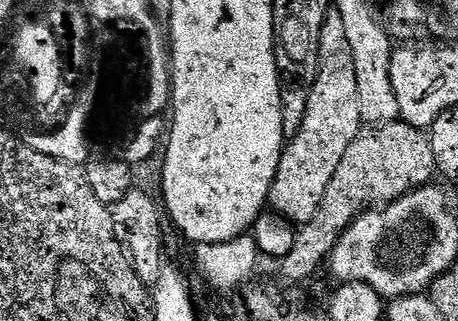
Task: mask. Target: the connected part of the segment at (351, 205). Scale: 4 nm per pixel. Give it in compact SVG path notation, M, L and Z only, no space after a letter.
M401 120L391 121L385 125L362 127L354 143L346 147L346 155L342 155L342 163L338 163L338 171L334 171L334 179L330 179L330 187L326 187L326 195L322 195L322 203L318 211L314 211L314 219L299 226L294 239L294 247L290 247L290 255L279 258L280 273L285 277L283 280L288 283L296 283L292 281L304 281L307 277L314 276L319 271L320 264L323 261L325 264L326 258L331 254L340 236L347 231L348 224L359 213L369 207L379 206L381 203L397 201L398 198L412 192L413 189L420 189L421 186L429 184L435 178L432 176L437 176L437 173L432 142L425 130L416 129Z

